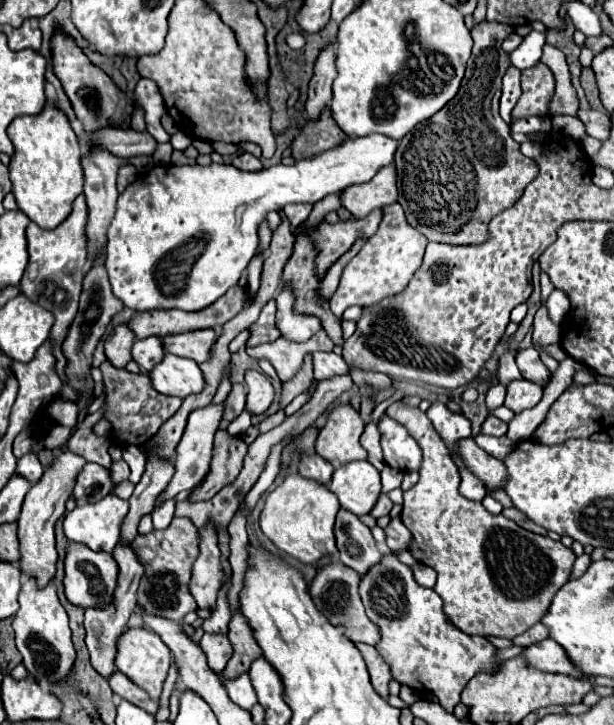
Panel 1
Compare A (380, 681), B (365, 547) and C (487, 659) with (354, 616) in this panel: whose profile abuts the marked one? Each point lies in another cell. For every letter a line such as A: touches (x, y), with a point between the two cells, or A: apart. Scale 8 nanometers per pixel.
A: touches (364, 643)
B: touches (347, 566)
C: touches (366, 612)

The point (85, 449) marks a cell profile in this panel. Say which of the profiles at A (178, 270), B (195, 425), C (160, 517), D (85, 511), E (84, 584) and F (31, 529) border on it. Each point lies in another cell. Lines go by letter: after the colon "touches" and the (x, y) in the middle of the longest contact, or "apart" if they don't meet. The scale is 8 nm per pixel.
A: apart
B: apart
C: apart
D: apart
E: apart
F: touches (78, 454)

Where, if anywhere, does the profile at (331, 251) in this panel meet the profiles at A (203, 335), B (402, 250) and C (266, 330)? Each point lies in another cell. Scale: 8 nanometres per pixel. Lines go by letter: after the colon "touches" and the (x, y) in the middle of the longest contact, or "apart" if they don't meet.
A: apart
B: touches (378, 225)
C: apart

